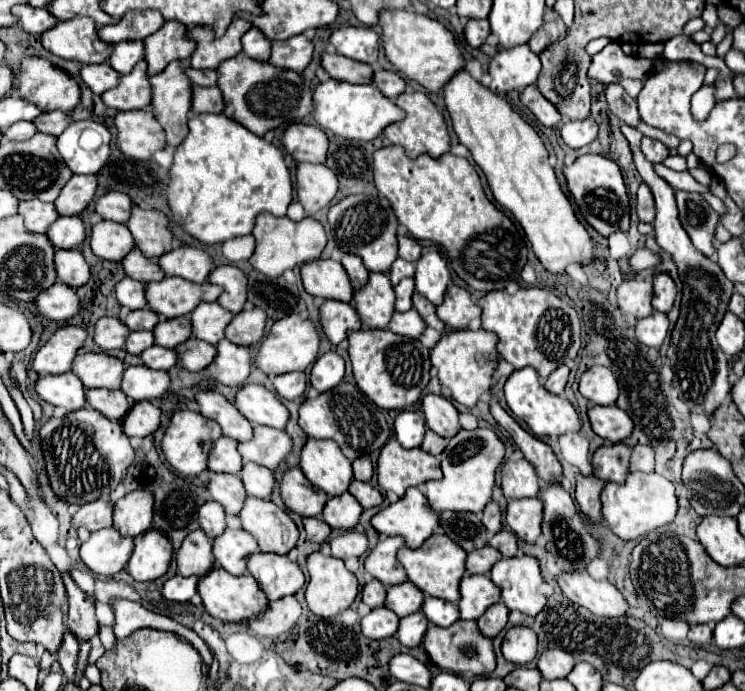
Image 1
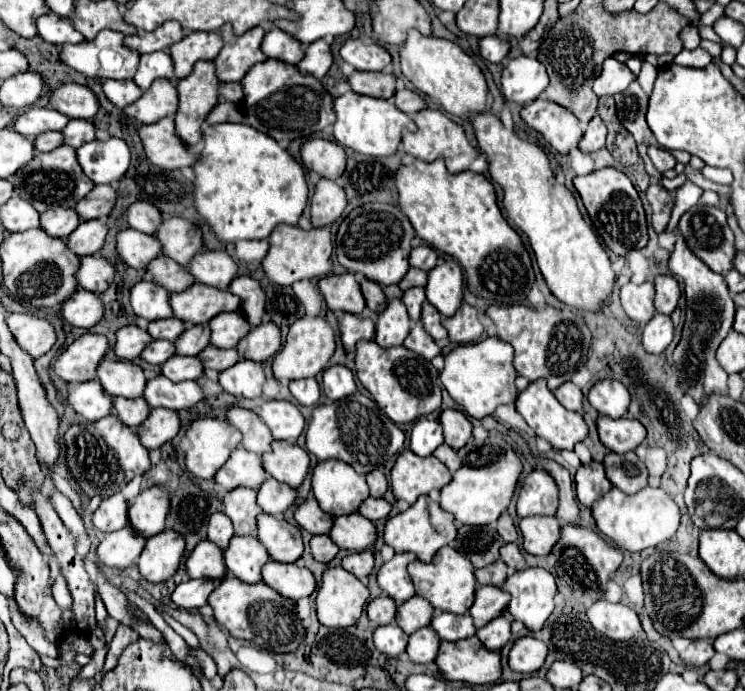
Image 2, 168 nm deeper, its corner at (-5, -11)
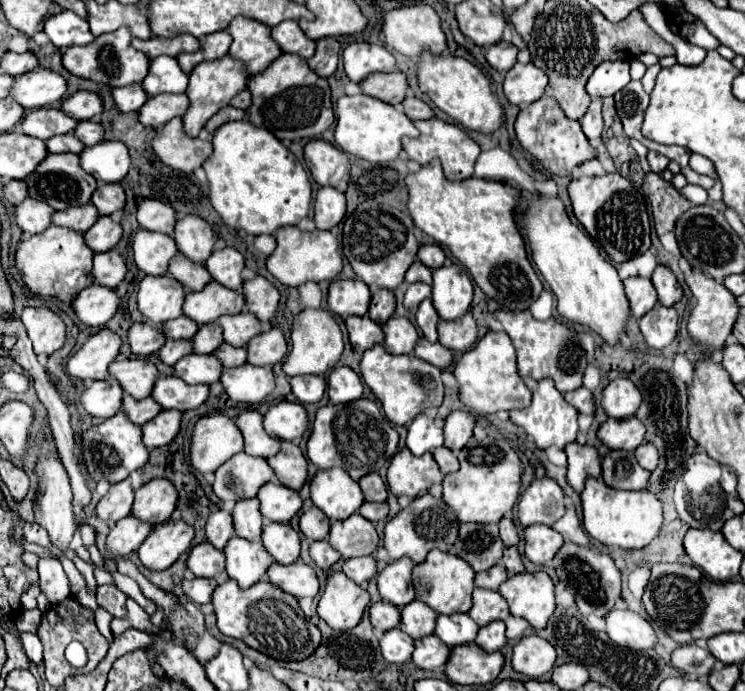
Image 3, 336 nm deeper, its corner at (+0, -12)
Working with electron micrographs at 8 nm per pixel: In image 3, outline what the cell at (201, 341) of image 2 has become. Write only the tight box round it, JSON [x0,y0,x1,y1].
[191,322,223,354]

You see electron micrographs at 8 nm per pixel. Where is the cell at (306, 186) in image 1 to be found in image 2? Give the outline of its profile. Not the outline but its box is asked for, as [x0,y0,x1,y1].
[310,179,346,227]

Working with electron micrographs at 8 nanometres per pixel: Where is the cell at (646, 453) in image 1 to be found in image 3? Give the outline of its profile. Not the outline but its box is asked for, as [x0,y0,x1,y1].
[635,444,659,472]

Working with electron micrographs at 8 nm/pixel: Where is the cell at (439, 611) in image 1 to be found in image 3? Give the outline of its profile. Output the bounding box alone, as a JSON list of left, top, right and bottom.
[435,614,479,646]

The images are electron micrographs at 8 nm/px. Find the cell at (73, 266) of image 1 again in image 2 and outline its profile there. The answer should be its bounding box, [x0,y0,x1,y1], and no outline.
[76,255,116,295]

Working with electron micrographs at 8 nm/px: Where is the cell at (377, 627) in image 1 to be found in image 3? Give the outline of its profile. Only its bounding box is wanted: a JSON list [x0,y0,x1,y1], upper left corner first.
[379,628,413,664]

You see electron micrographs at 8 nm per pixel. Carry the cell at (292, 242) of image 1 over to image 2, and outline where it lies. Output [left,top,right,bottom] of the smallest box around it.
[262,225,332,285]

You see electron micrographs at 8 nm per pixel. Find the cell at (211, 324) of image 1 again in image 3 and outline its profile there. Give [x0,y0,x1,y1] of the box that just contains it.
[217,310,261,346]

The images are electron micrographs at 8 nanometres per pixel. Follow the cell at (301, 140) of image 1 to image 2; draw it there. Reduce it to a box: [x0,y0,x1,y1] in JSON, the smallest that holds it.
[302,139,346,179]

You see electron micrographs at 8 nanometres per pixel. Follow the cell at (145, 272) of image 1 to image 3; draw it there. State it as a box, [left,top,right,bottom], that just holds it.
[167,254,211,290]

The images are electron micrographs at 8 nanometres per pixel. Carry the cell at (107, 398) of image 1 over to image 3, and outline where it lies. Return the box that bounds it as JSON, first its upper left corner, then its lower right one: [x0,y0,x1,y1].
[123,394,161,426]

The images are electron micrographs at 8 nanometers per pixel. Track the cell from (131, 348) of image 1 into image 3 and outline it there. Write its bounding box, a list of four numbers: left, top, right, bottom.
[157,340,191,366]

